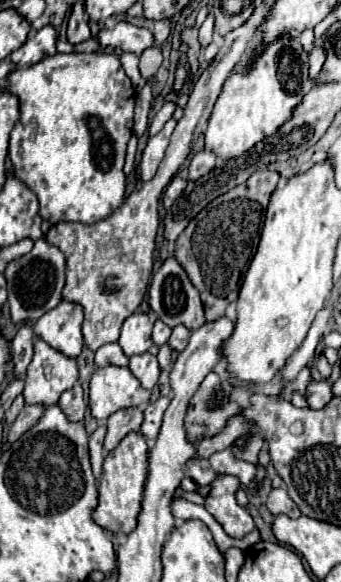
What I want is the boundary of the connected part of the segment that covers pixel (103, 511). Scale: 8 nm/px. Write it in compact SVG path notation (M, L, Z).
M129 433L117 449L113 449L103 463L103 475L99 483L99 505L93 513L97 525L113 531L113 533L131 533L137 525L137 517L141 513L143 489L147 481L147 463L149 463L149 445L145 435Z

